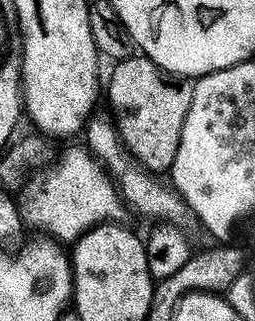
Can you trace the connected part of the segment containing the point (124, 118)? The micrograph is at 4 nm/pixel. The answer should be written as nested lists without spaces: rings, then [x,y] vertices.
[[[141,54],[117,61],[112,68],[110,85],[107,88],[105,85],[104,96],[110,99],[108,112],[118,127],[122,145],[147,172],[169,173],[176,158],[180,130],[184,130],[188,102],[192,102],[193,83],[173,72],[165,72],[159,64]]]

